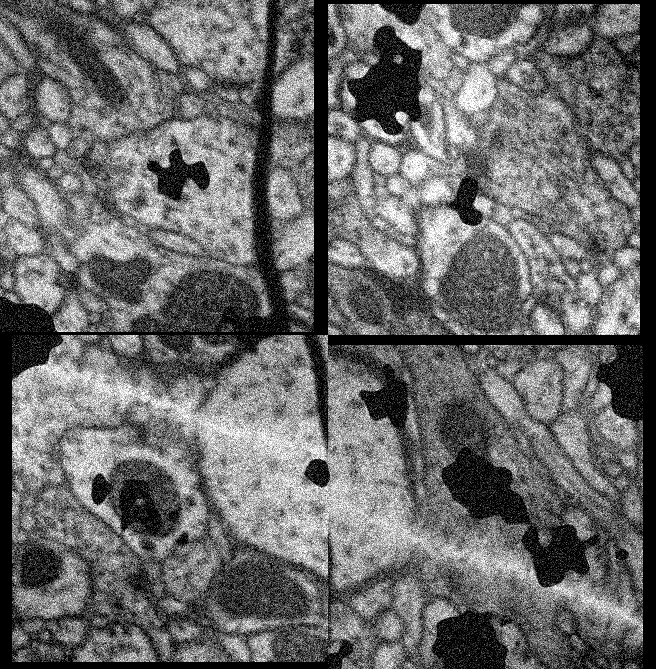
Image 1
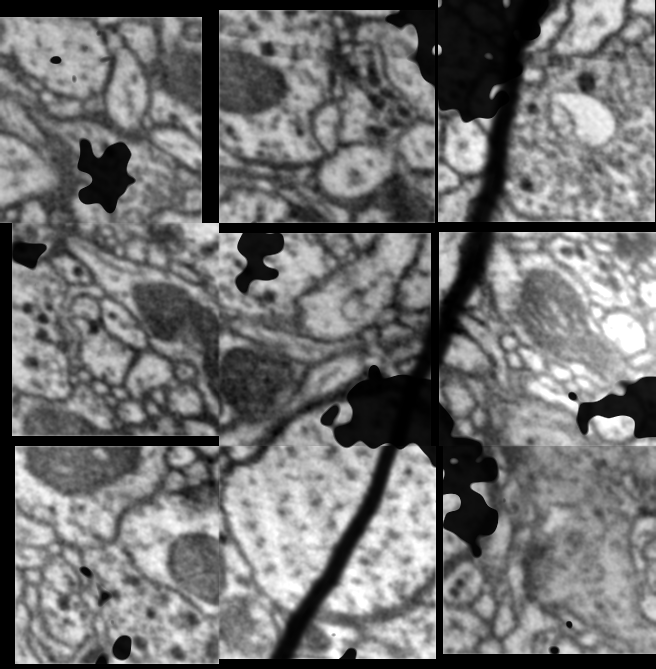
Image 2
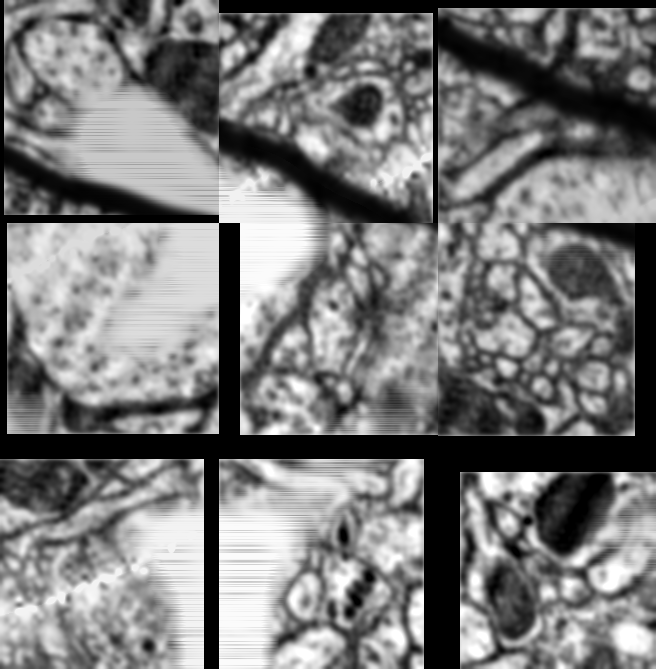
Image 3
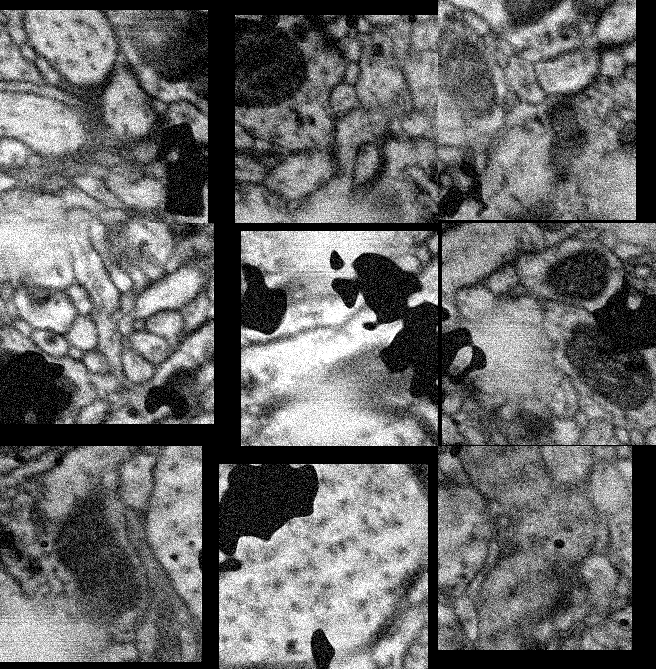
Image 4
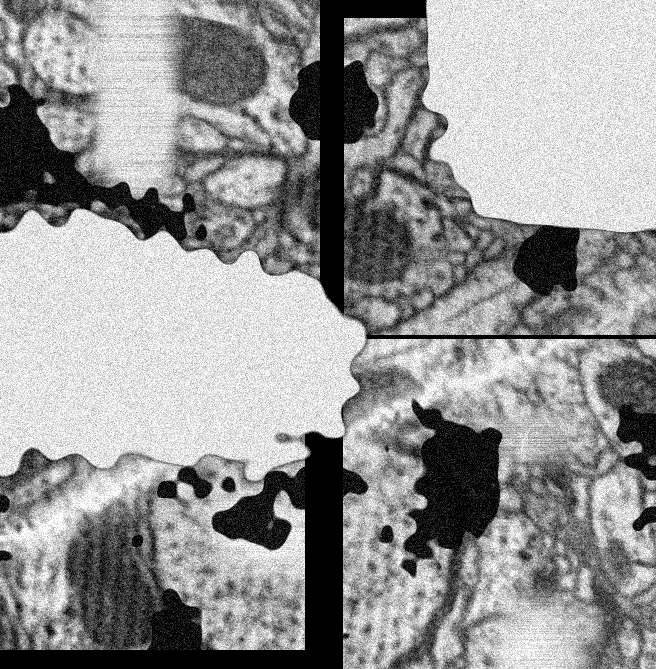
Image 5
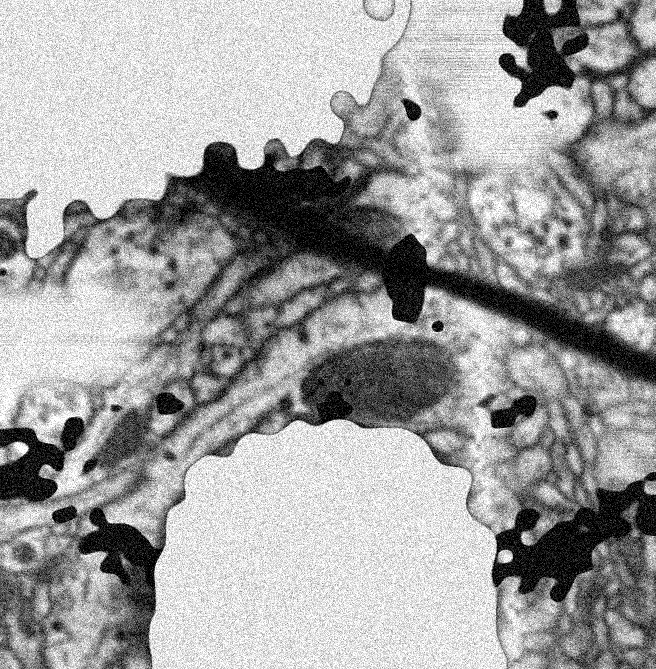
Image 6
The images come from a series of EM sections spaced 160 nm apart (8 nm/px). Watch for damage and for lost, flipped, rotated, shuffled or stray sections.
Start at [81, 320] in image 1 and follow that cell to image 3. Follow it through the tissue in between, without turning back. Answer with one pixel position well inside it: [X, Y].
[569, 342]

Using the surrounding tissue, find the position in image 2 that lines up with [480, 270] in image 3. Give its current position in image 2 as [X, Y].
[62, 298]

